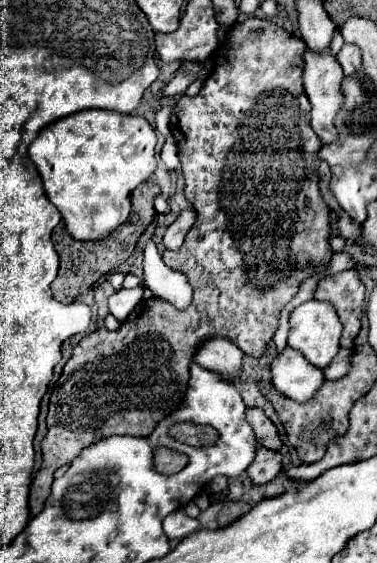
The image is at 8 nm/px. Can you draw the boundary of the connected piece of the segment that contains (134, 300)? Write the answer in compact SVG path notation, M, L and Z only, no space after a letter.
M135 287L135 289L121 289L121 291L115 291L111 297L109 297L109 311L111 315L117 319L117 321L125 321L127 315L135 309L135 305L143 299L143 287Z

